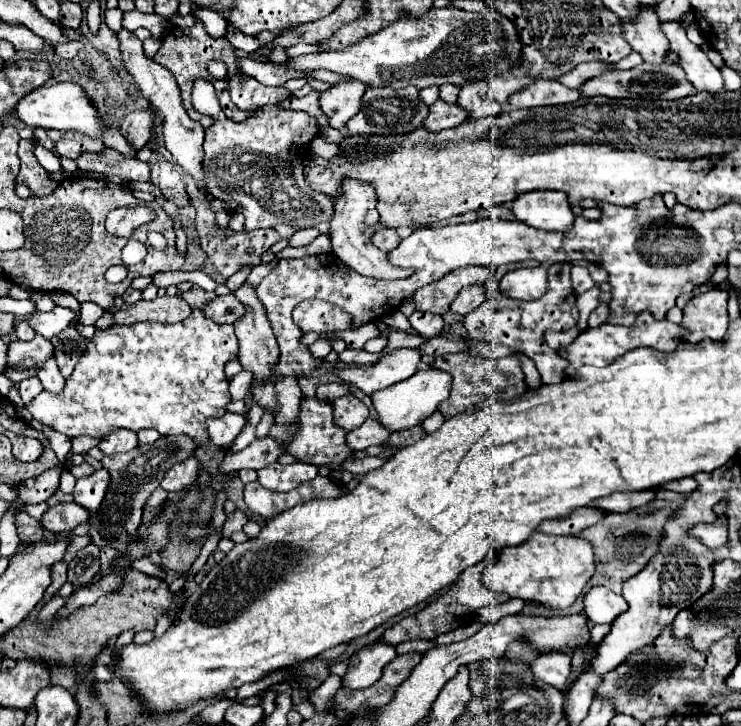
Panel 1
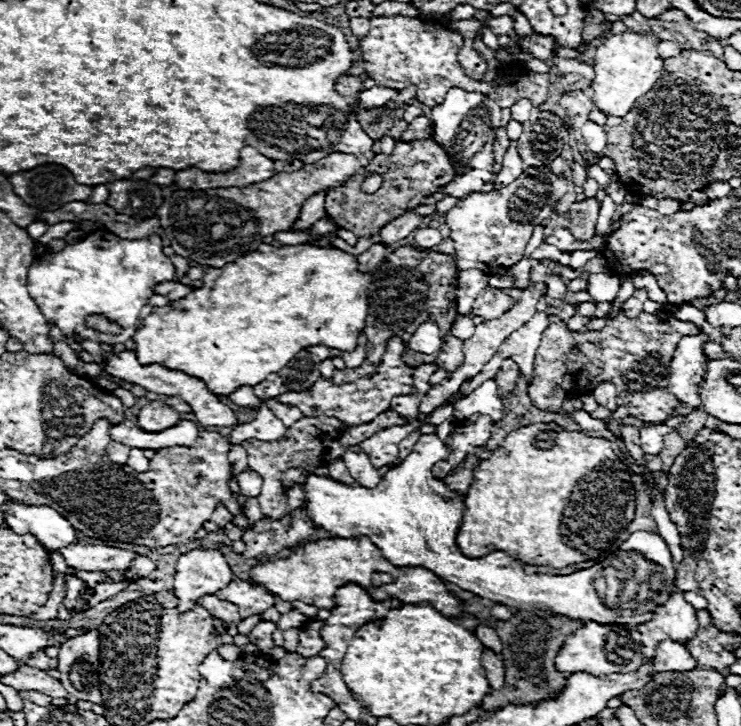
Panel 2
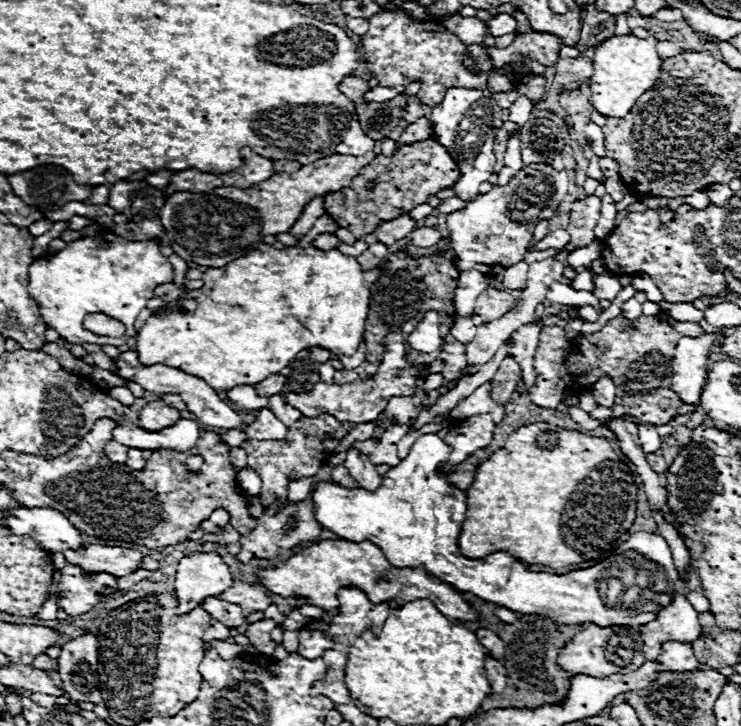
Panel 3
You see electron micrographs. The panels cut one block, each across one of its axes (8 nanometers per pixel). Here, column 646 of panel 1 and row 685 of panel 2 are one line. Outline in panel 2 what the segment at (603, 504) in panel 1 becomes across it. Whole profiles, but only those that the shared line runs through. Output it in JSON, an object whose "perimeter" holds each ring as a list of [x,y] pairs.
{"perimeter":[[[490,648],[484,650],[484,670],[488,672],[488,682],[494,690],[500,690],[504,686],[504,664],[502,656],[494,654]]]}

